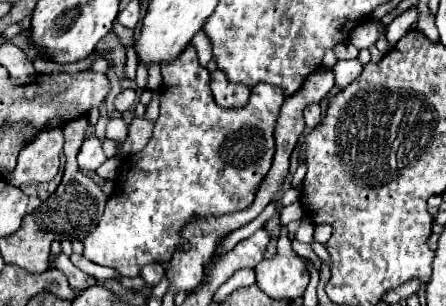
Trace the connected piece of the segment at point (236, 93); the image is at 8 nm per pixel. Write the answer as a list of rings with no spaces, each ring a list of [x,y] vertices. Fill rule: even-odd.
[[[218,69],[212,73],[210,87],[212,87],[212,93],[214,93],[214,101],[220,107],[236,109],[236,107],[244,107],[244,103],[248,103],[250,89],[246,85],[230,83],[226,79],[226,75],[222,75],[222,71],[218,71]]]

